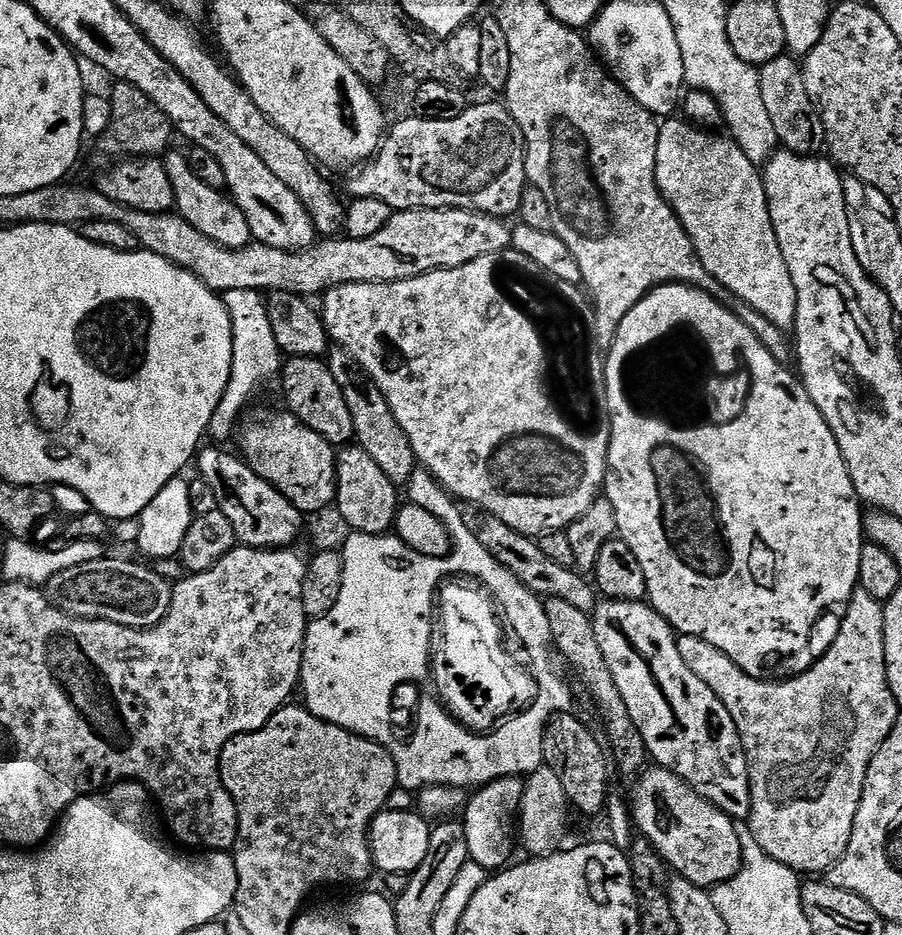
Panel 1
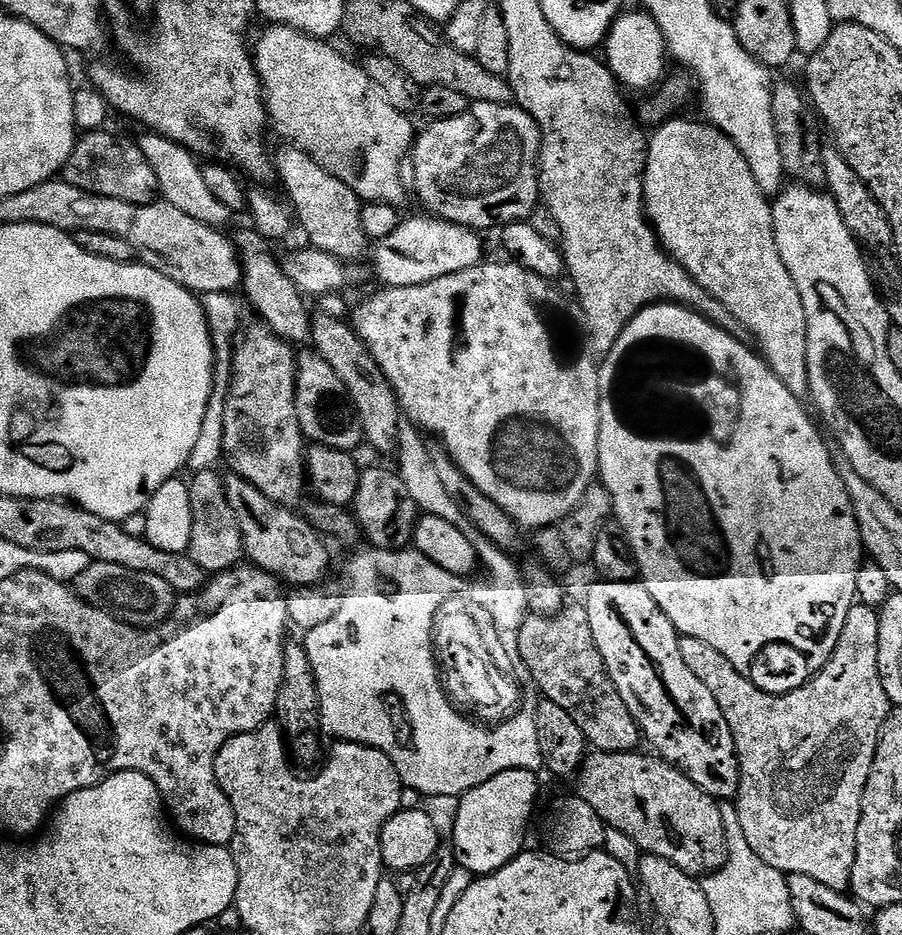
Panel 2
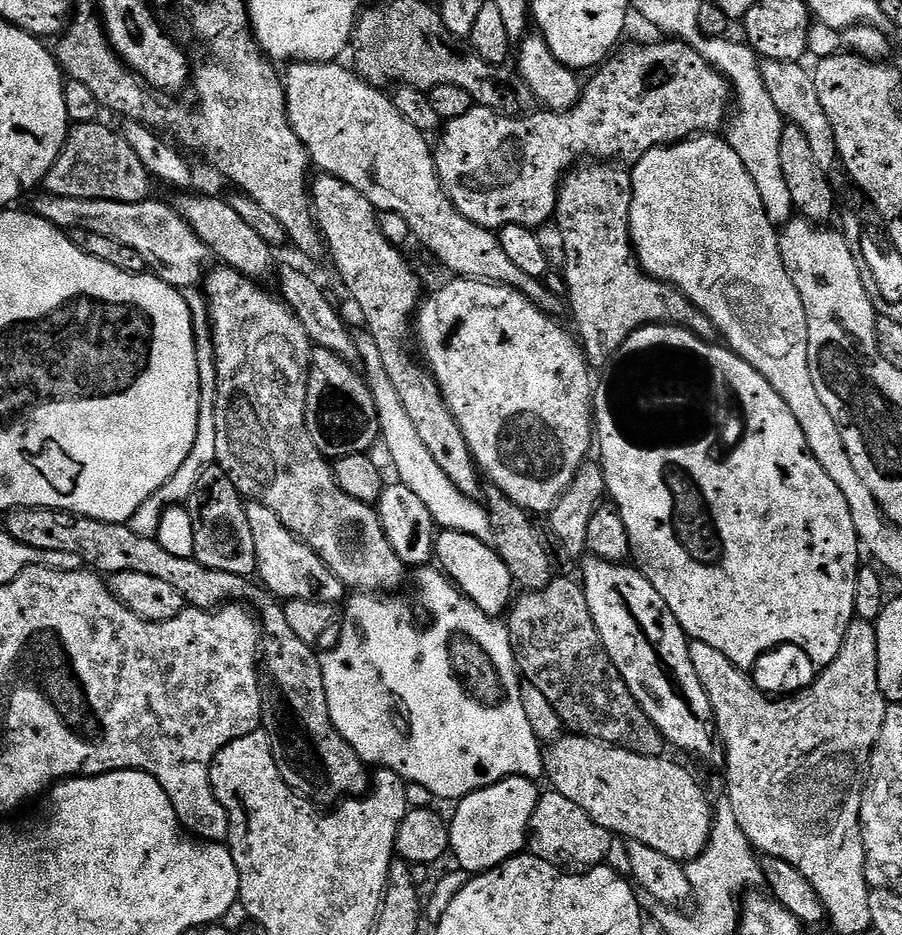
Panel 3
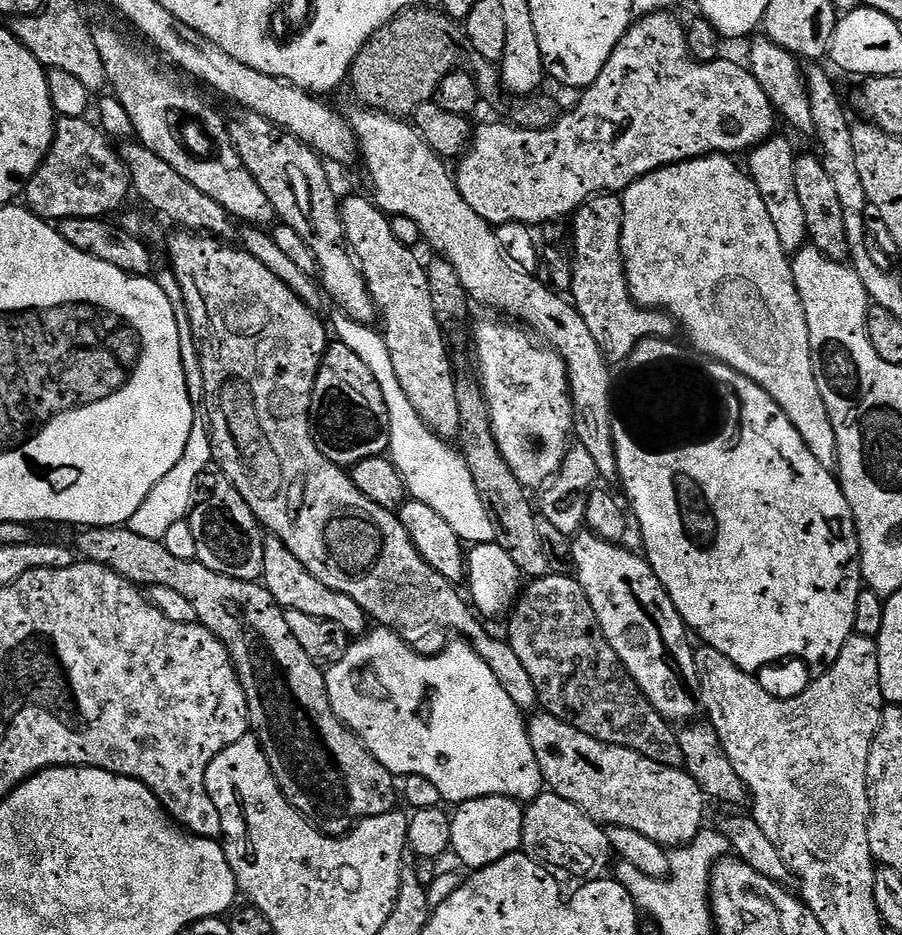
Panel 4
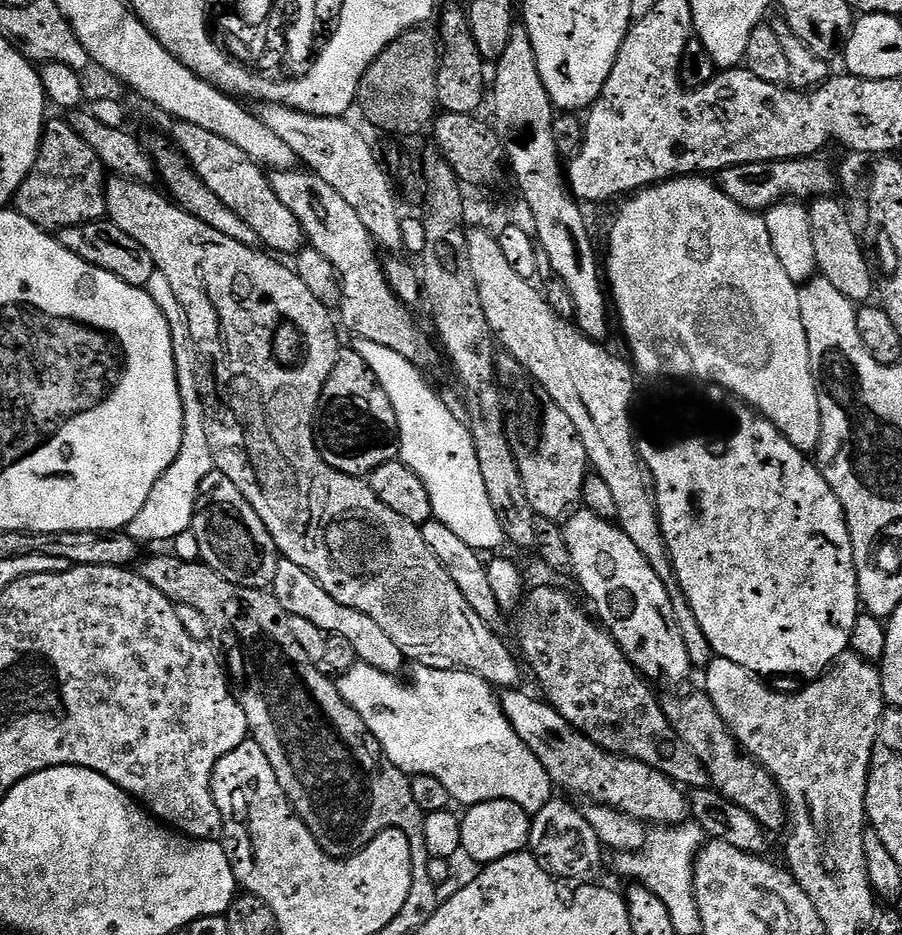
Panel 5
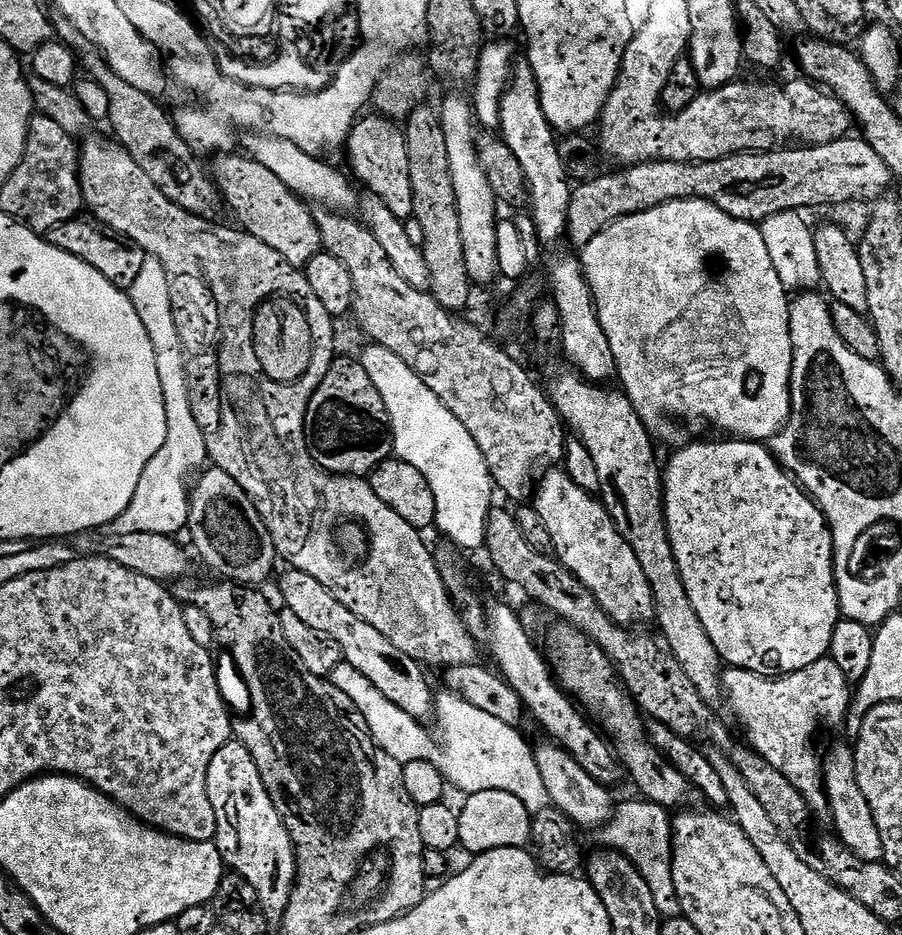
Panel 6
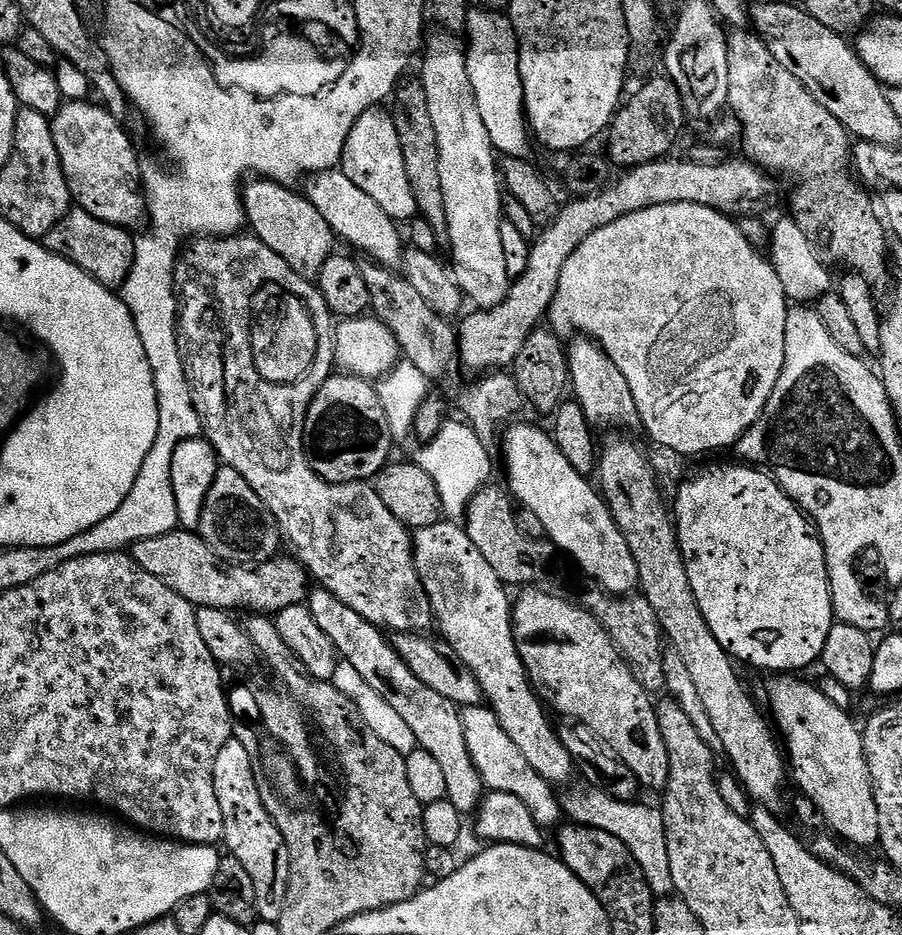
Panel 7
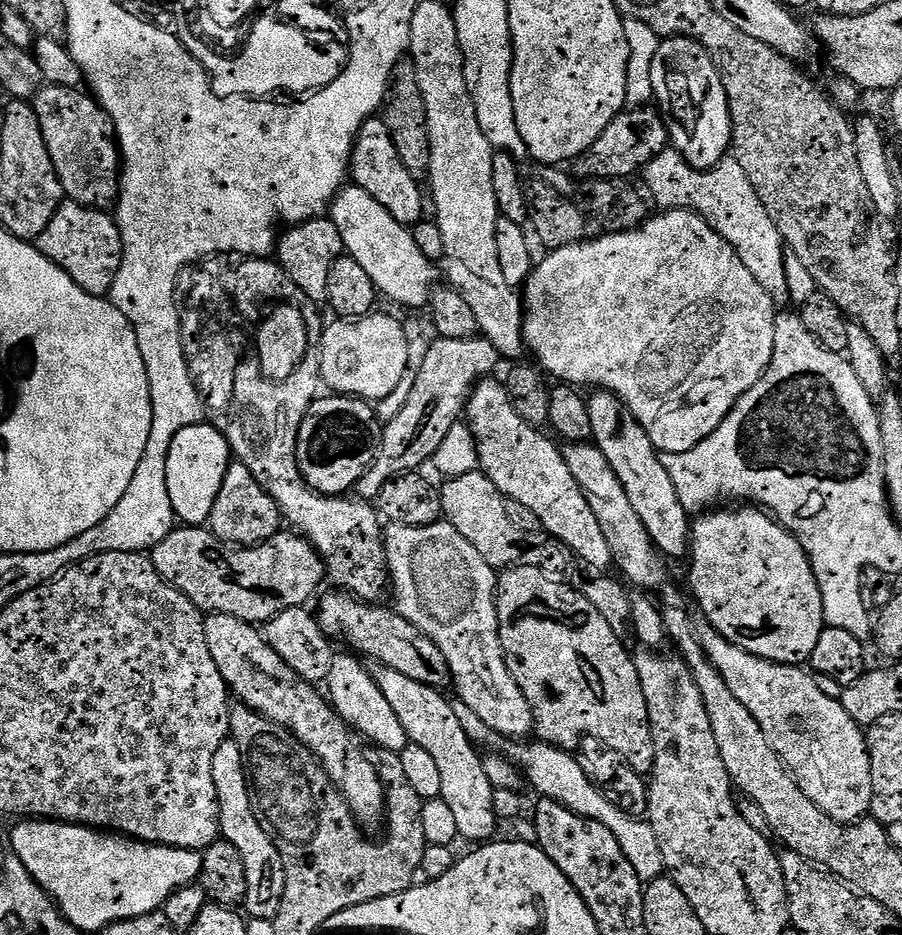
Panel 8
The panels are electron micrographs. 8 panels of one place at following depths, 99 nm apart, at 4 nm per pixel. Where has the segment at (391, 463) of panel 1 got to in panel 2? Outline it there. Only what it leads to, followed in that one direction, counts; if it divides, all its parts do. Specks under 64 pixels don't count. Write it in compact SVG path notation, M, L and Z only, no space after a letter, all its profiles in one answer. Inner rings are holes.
M317 315L312 321L310 344L318 354L322 354L322 358L326 358L326 363L334 369L334 374L342 378L342 386L346 386L358 410L367 447L372 447L376 452L395 453L400 446L402 409L386 374L382 374L378 362L374 362L370 350L364 345L355 328L347 319Z

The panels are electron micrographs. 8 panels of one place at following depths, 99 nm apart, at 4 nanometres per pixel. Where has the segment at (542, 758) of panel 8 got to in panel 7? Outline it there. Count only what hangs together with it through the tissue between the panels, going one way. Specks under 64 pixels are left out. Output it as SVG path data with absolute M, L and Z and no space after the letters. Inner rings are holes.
M599 791L568 792L562 796L562 808L568 812L577 824L587 824L590 828L605 830L613 834L626 846L633 863L644 875L644 880L652 894L658 898L669 897L674 891L673 878L670 875L669 854L666 852L663 815L641 802L616 800Z

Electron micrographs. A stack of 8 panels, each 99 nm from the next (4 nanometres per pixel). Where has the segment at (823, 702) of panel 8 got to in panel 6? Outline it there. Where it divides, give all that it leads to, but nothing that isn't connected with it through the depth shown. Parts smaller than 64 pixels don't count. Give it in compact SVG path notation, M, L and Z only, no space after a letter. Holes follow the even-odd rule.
M838 746L825 757L822 768L825 796L828 799L829 815L832 816L837 837L852 852L864 861L879 863L884 858L881 834L874 822L873 811L858 784L855 753L848 747Z

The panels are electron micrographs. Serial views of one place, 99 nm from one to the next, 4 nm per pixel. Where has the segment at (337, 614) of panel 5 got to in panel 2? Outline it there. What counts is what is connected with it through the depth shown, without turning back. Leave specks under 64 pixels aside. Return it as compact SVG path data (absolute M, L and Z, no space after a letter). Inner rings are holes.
M225 475L224 489L226 498L230 498L230 507L238 518L238 527L242 529L245 557L251 563L285 585L296 588L313 587L327 577L324 575L328 572L328 548L311 520L285 504L266 498L258 486L246 482L246 478L241 476Z

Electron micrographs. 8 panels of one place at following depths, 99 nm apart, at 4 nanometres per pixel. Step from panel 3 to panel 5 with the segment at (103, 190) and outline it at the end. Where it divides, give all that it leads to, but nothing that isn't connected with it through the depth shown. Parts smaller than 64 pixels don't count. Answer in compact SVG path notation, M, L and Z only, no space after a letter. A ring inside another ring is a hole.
M49 119L39 138L35 160L14 193L15 211L45 230L59 230L70 224L96 222L105 215L103 184L106 172L100 159L78 138L67 119Z

